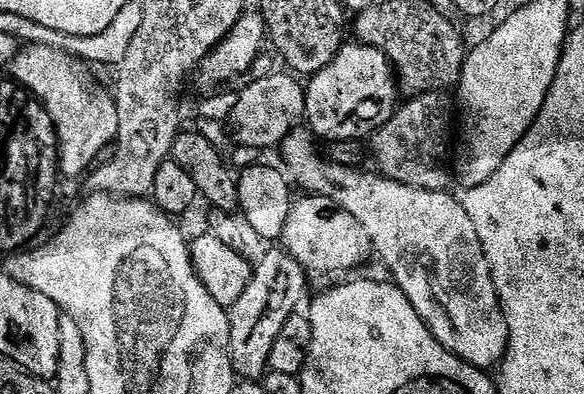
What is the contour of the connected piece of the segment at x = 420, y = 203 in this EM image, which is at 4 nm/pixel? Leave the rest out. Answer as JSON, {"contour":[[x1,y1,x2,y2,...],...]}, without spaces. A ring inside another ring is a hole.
{"contour":[[302,126,295,128,288,134,288,138,282,140,280,153,286,163,285,171,292,177,293,183,297,187,299,184,303,193,328,198,338,208,352,214,360,226,364,226,371,249,394,275,391,276,393,283,404,290,416,314,420,314,428,330,432,330,432,334,446,349,473,368,497,369,506,356,508,322,502,313,494,271,490,268,488,258,480,246,480,238,476,235,476,226,472,226,472,218,468,218,468,210,464,210,461,199,457,195,450,196,449,191,429,192,416,186,404,186,395,180,386,179,374,170,362,172,358,168,334,164,321,151,318,153,318,147,320,144,314,133]]}

